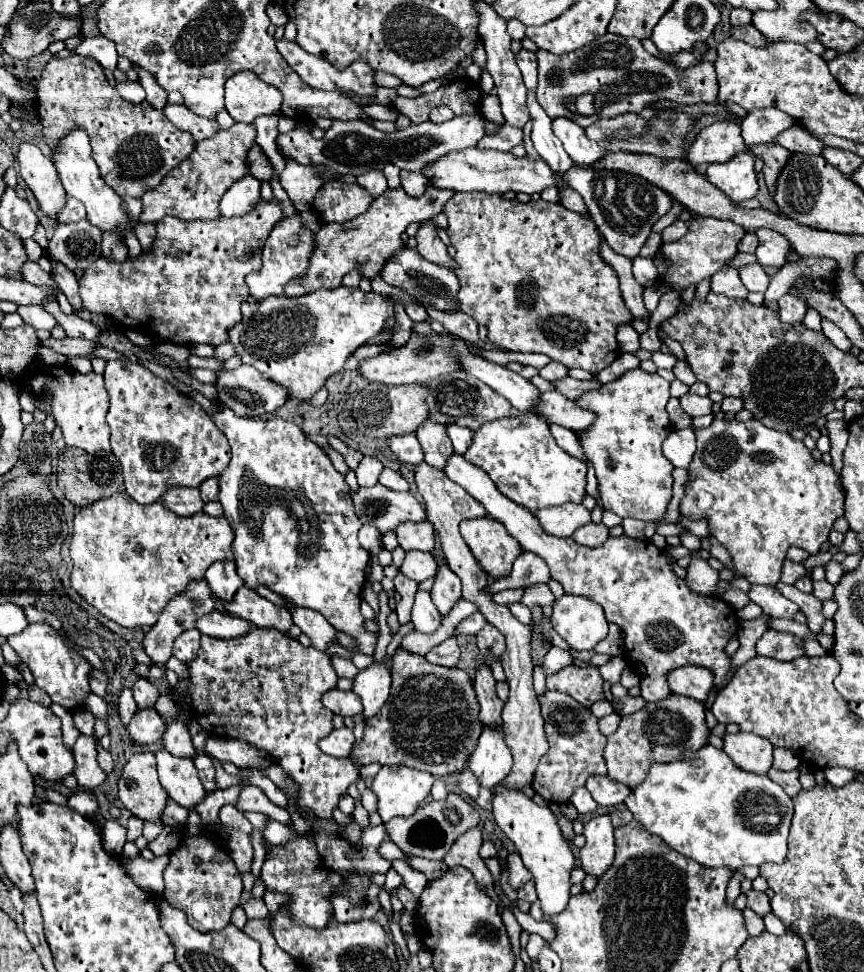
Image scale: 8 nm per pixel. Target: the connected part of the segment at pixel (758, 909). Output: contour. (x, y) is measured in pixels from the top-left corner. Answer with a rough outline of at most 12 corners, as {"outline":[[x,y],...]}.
{"outline":[[750,889],[748,907],[760,917],[772,913],[766,893]]}

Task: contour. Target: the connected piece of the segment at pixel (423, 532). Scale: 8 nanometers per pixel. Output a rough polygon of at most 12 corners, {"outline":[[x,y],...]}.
{"outline":[[402,523],[396,529],[402,549],[432,551],[434,527]]}

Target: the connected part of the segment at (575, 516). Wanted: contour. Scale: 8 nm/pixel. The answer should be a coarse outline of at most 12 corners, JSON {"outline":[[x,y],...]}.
{"outline":[[564,503],[534,513],[554,537],[570,537],[590,521],[584,505]]}

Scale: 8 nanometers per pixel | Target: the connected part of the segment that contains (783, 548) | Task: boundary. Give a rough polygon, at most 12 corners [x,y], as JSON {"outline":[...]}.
{"outline":[[756,419],[696,429],[680,513],[776,585],[840,475]]}

